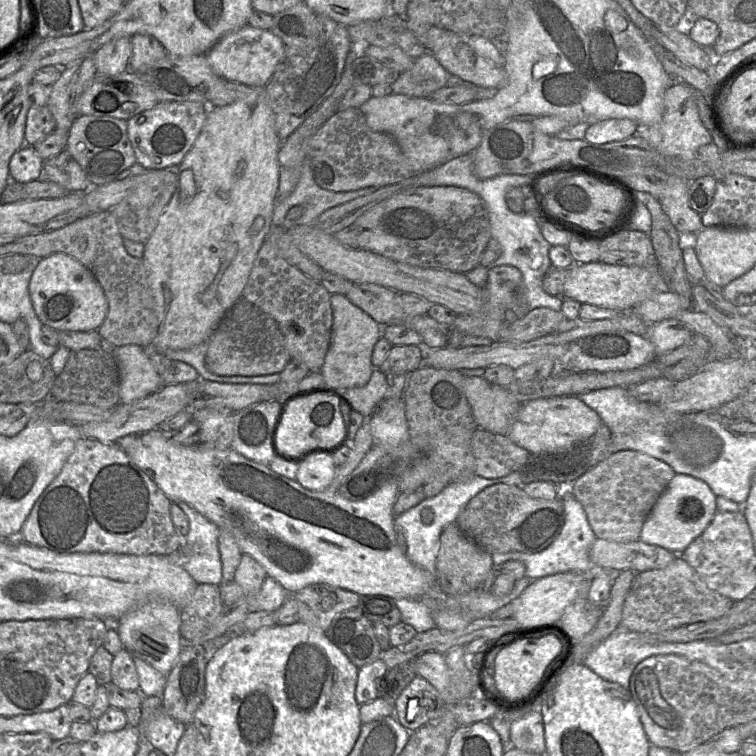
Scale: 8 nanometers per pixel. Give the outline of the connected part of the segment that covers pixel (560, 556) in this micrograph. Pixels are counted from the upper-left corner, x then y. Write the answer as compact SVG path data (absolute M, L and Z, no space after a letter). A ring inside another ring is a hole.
M560 486L560 499L563 505L563 519L554 539L537 552L510 552L492 554L493 568L501 567L507 561L517 560L525 565L525 575L538 579L558 572L594 573L596 568L590 559L590 549L597 538L592 530L581 503L569 491L569 486Z

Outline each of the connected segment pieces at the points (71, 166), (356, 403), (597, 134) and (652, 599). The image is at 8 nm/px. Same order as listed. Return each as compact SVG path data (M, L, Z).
M66 149L44 161L40 179L57 183L69 192L90 188L85 172Z
M373 368L369 381L363 387L340 389L341 394L352 404L354 410L369 418L387 395L389 385L380 368Z
M612 118L590 124L584 139L594 144L624 140L636 133L637 123L629 118Z
M679 555L664 568L638 572L624 599L620 627L637 633L661 633L668 629L718 619L734 601L713 590Z

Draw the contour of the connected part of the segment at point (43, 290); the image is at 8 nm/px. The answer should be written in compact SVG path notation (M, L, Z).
M53 253L38 259L29 283L29 293L33 308L42 324L57 331L97 330L109 310L105 292L93 273L65 253Z

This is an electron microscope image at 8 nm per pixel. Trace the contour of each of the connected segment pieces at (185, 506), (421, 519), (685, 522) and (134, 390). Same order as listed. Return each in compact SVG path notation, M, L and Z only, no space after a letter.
M183 501L172 503L177 503L189 520L189 532L184 536L185 543L182 549L182 566L197 584L206 583L220 585L222 581L222 562L218 549L220 528L194 509L190 504Z
M475 474L467 480L448 484L436 496L424 499L397 516L394 519L394 529L409 560L435 578L436 558L443 529L456 521L460 511L478 492L495 483L500 483L500 478L488 479Z
M675 474L646 517L639 539L676 554L682 553L714 517L717 512L716 497L704 481L686 474Z
M128 344L111 347L111 353L120 373L120 403L129 404L143 399L164 386L165 383L145 347Z

